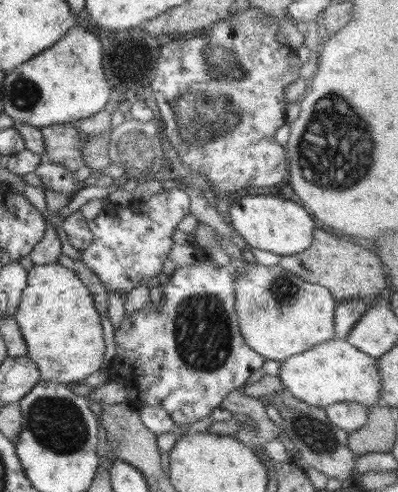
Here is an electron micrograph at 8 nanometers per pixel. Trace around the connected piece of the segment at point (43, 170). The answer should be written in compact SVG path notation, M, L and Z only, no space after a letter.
M41 161L34 172L43 182L43 189L50 189L72 198L82 188L80 181L73 179L66 167L51 161Z

